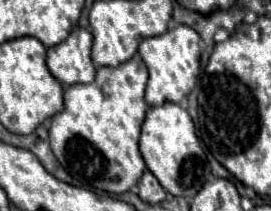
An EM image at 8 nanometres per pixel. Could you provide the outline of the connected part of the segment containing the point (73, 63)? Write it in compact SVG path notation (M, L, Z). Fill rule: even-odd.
M73 29L71 35L47 49L47 67L51 75L63 85L91 83L95 79L95 65L91 61L93 37L87 29Z

